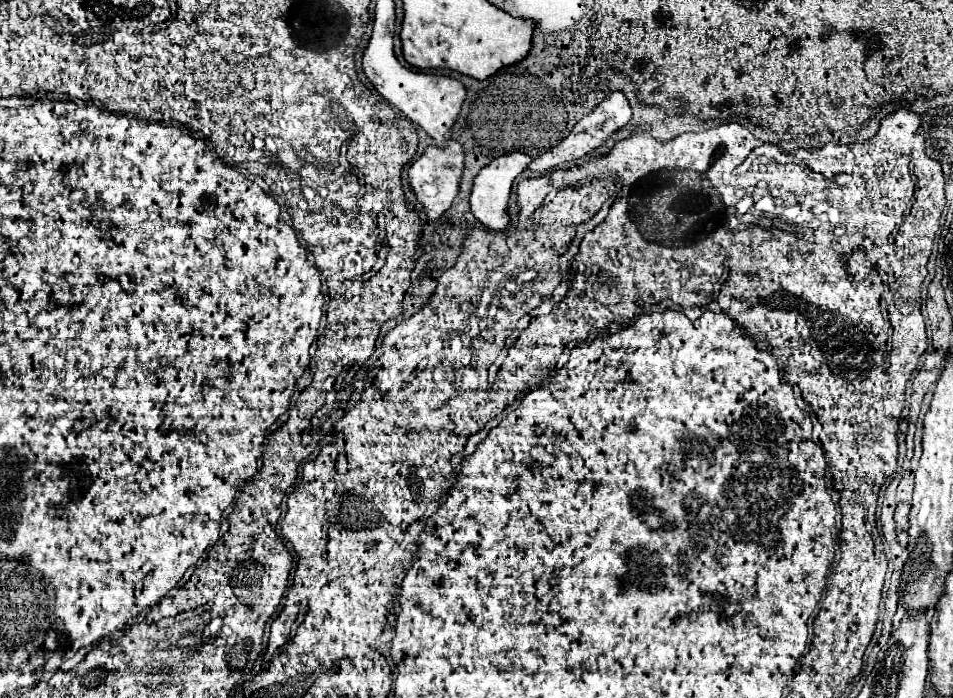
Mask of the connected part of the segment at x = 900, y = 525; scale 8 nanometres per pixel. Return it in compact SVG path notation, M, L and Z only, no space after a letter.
M899 504L895 510L895 522L897 522L897 540L905 546L907 544L907 526L909 526L909 504Z

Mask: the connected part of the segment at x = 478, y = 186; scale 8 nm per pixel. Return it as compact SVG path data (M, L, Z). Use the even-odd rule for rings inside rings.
M511 152L505 156L495 158L495 162L487 164L479 176L475 176L473 182L473 190L471 190L471 212L475 214L475 218L485 224L491 230L503 230L509 226L509 216L507 216L507 200L509 200L509 192L511 192L511 184L513 180L527 168L527 164L531 162L531 158L527 154L521 152Z

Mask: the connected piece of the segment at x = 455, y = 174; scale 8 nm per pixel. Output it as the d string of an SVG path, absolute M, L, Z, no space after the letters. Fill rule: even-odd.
M449 140L447 146L427 146L425 152L411 164L409 186L415 192L415 198L423 206L429 220L437 220L447 208L451 208L451 202L459 190L461 170L463 170L463 150L457 140Z

